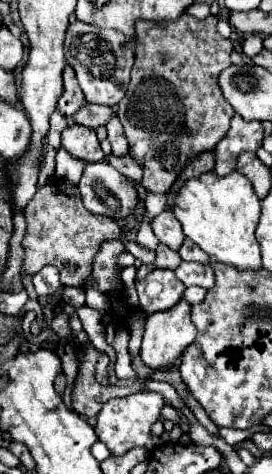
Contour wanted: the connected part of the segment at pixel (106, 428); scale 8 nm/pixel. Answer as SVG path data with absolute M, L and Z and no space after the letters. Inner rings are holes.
M141 391L141 393L129 395L129 397L111 399L103 405L103 409L97 415L95 433L97 433L99 441L103 441L113 455L125 455L125 451L129 451L133 447L145 447L151 451L153 447L161 445L159 439L151 437L151 425L161 417L163 405L165 405L163 395L159 395L155 391Z

